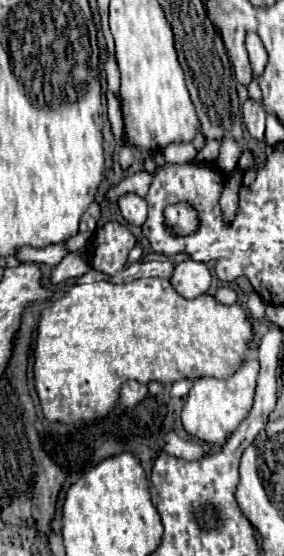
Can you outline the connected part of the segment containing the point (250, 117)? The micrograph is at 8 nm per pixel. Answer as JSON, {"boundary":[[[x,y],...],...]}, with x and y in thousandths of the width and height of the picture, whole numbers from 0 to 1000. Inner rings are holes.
{"boundary":[[[887,176],[866,180],[852,191],[852,209],[859,209],[859,223],[866,223],[880,245],[901,252],[923,252],[930,248],[930,219],[937,219],[937,201],[930,201],[923,187]]]}

